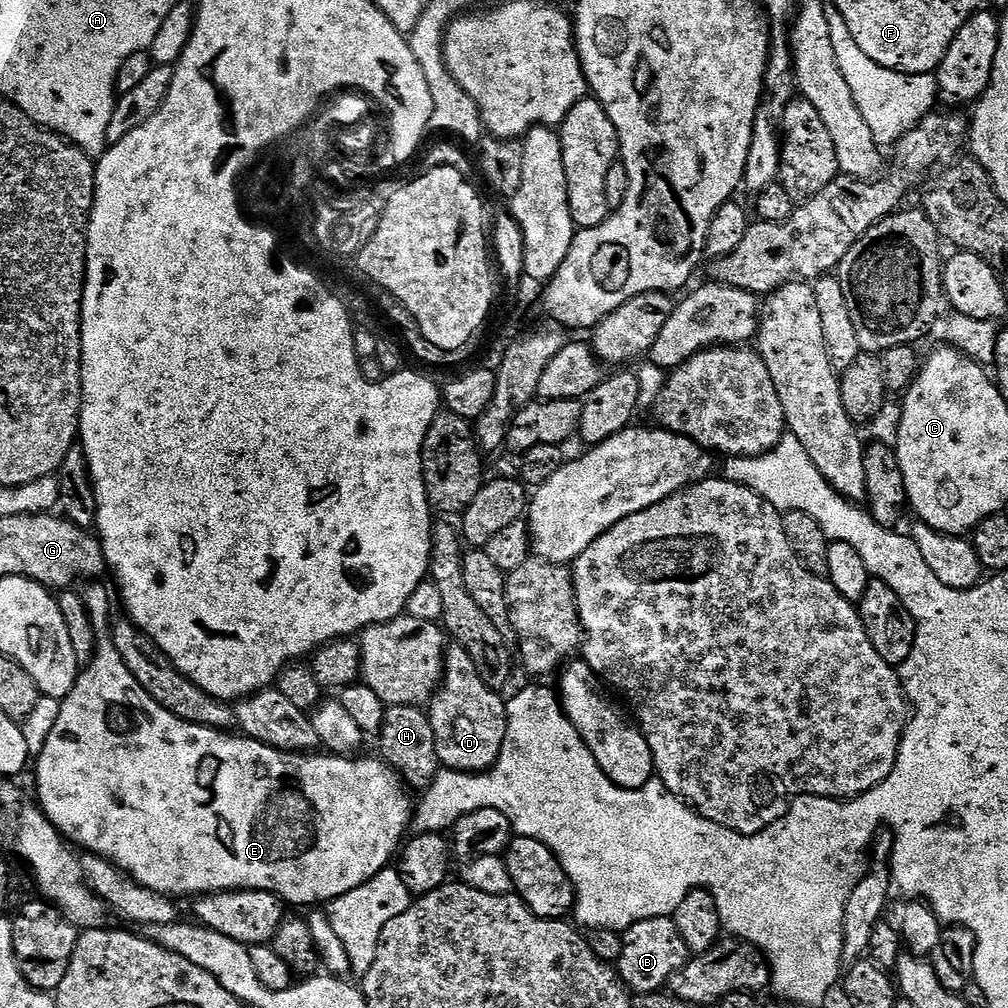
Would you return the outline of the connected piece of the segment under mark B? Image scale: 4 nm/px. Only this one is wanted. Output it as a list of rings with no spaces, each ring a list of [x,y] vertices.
[[[659,916],[632,924],[622,937],[624,949],[618,961],[618,971],[624,985],[633,993],[647,994],[661,991],[672,973],[682,970],[682,966],[689,962],[688,947],[686,942],[682,942],[682,934],[678,934],[676,921],[672,916]]]

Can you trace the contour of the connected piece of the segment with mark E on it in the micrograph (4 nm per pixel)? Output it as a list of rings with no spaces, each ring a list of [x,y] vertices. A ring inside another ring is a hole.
[[[88,582],[82,588],[84,605],[96,631],[96,654],[89,664],[83,665],[82,671],[77,675],[76,684],[60,705],[60,713],[53,730],[46,738],[39,756],[34,760],[37,796],[35,799],[38,801],[40,811],[56,827],[57,833],[67,838],[73,845],[81,844],[82,847],[88,848],[84,850],[89,853],[109,860],[111,864],[134,877],[143,888],[173,898],[181,898],[180,896],[195,898],[210,892],[262,890],[275,892],[281,901],[289,905],[292,903],[320,906],[362,886],[362,882],[370,882],[374,874],[378,874],[393,863],[405,839],[404,831],[406,833],[409,831],[414,800],[413,797],[408,797],[409,789],[405,787],[400,777],[383,760],[379,758],[356,760],[360,758],[355,755],[337,756],[317,754],[315,751],[283,752],[257,740],[251,740],[249,736],[243,734],[231,736],[233,734],[231,731],[198,726],[170,714],[170,710],[158,706],[158,702],[154,702],[154,698],[150,698],[150,694],[146,694],[146,690],[138,686],[134,674],[130,674],[126,662],[122,662],[122,654],[118,654],[118,646],[114,646],[110,635],[114,596],[113,593],[112,596],[108,593],[106,585],[100,583],[104,582]]]

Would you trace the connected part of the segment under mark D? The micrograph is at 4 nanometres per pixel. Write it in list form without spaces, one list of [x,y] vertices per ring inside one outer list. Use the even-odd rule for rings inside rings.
[[[452,644],[445,651],[444,677],[426,705],[430,726],[434,726],[434,746],[438,746],[438,758],[443,767],[453,768],[456,772],[487,772],[496,763],[508,725],[508,706],[505,697],[500,696],[503,695],[497,689],[482,682],[474,662],[470,662],[470,654],[466,654],[462,646]]]

